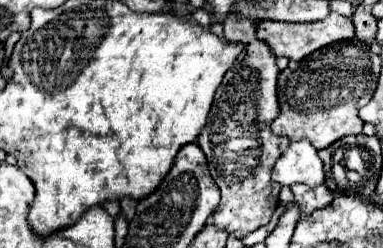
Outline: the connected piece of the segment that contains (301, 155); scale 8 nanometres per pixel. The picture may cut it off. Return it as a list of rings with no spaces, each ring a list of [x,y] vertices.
[[[308,140],[292,142],[288,150],[278,158],[272,178],[282,184],[290,186],[296,182],[308,186],[324,184],[324,164],[316,154],[316,148]]]

